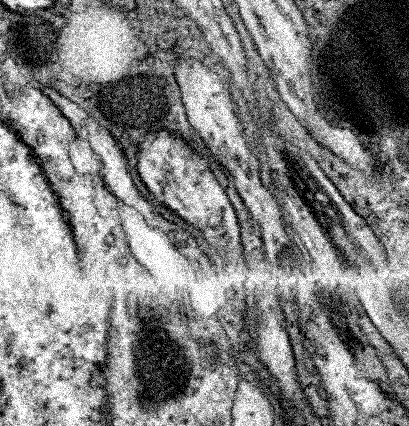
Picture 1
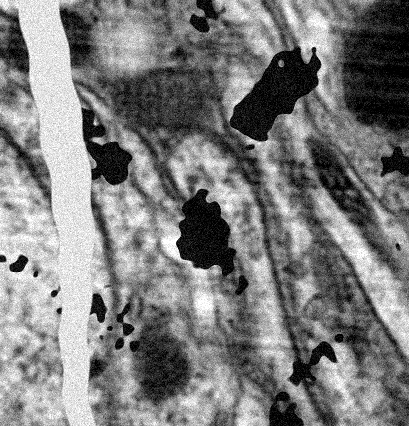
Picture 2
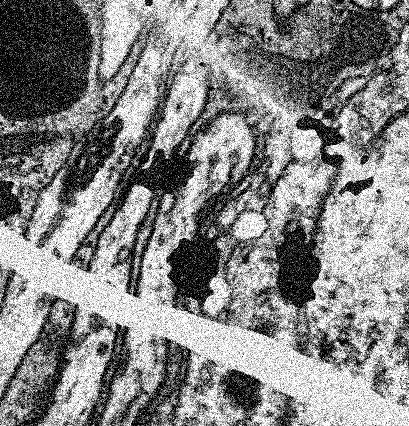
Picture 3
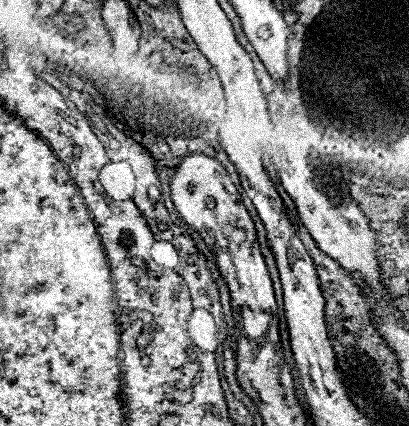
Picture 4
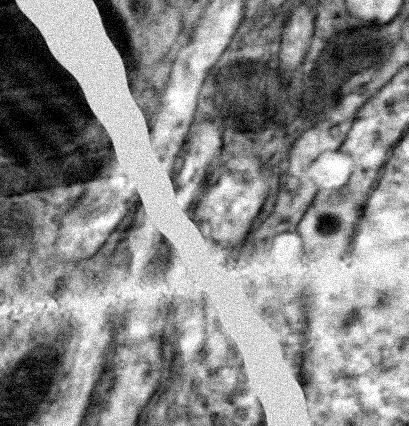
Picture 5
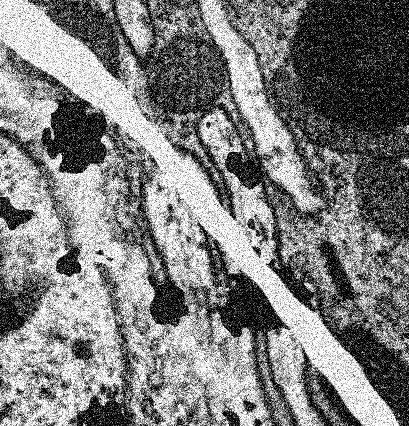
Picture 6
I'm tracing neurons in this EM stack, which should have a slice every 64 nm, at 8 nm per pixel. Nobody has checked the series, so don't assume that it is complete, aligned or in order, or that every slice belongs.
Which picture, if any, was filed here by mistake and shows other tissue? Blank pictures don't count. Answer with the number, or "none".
none

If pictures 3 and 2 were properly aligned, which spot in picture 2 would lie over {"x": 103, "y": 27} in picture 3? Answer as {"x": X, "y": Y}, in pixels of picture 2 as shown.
{"x": 328, "y": 44}

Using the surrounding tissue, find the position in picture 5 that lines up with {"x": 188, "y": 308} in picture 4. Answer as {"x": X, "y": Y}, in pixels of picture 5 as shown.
{"x": 206, "y": 305}

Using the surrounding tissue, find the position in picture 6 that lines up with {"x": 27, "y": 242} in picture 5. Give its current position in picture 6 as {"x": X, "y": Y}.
{"x": 367, "y": 206}

